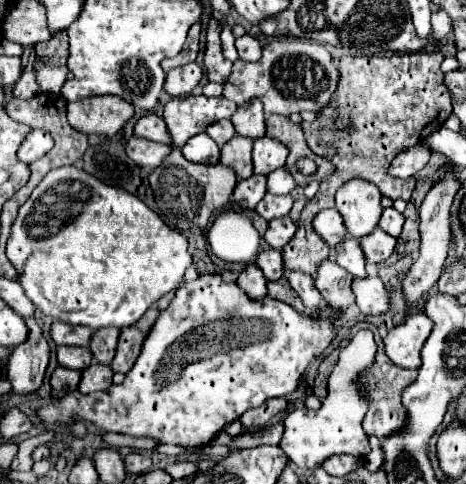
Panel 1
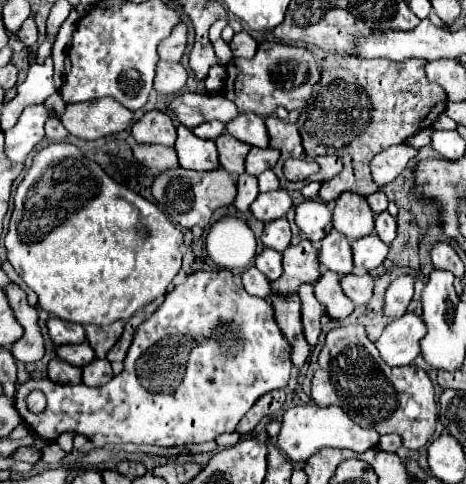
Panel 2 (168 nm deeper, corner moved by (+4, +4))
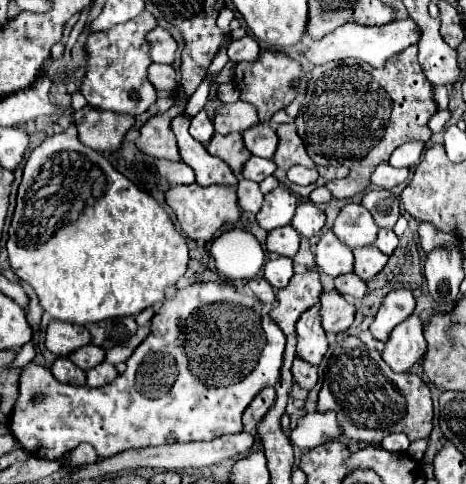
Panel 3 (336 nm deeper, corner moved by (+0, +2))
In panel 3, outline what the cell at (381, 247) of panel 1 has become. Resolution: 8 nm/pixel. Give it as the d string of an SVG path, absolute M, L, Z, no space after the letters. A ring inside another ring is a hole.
M367 245L367 247L359 247L353 251L355 255L355 273L367 281L371 279L373 275L377 275L385 263L387 263L387 255L385 253L379 253L379 249L375 249L375 245Z

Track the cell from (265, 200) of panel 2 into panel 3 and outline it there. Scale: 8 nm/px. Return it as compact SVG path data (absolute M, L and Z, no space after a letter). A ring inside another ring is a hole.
M277 187L265 195L263 207L257 213L257 223L265 231L289 225L295 215L295 209L297 209L297 197L289 189Z

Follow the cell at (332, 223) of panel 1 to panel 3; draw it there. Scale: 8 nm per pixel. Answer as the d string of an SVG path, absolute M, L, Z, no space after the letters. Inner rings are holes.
M301 203L297 207L297 213L293 217L293 227L299 235L311 239L311 237L317 237L325 225L325 213L323 209L319 209L315 203Z

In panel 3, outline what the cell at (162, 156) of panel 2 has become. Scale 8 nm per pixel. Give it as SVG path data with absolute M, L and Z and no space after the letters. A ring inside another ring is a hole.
M157 159L155 161L157 171L161 177L169 181L169 185L189 185L195 181L193 169L185 165L183 161L167 161L167 159Z

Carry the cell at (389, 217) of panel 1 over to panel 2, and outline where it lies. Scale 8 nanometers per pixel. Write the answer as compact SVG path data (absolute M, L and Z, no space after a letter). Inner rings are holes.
M387 211L375 217L375 233L379 235L379 239L383 239L383 243L389 245L395 239L395 231L397 231L397 223Z

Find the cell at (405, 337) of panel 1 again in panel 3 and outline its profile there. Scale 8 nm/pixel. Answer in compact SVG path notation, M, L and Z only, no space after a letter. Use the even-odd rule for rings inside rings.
M417 315L407 317L399 323L383 347L383 361L395 371L409 371L427 351L427 341L423 337L423 321Z

